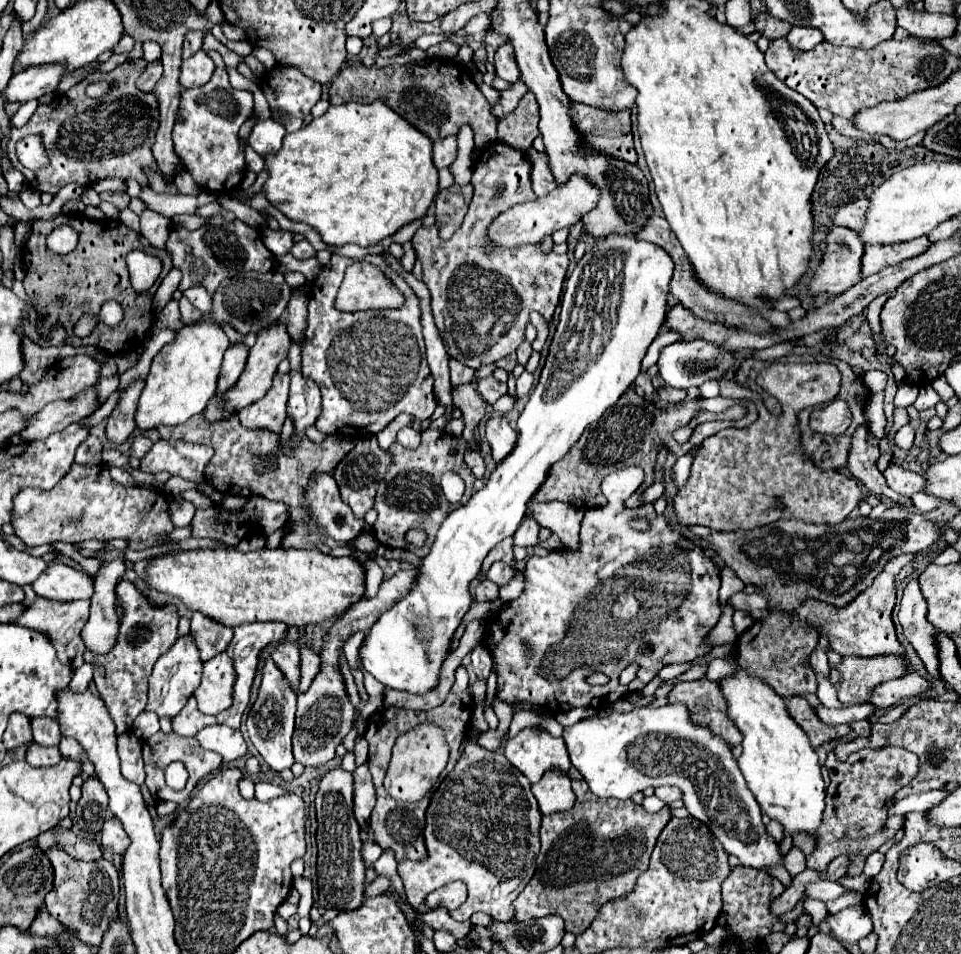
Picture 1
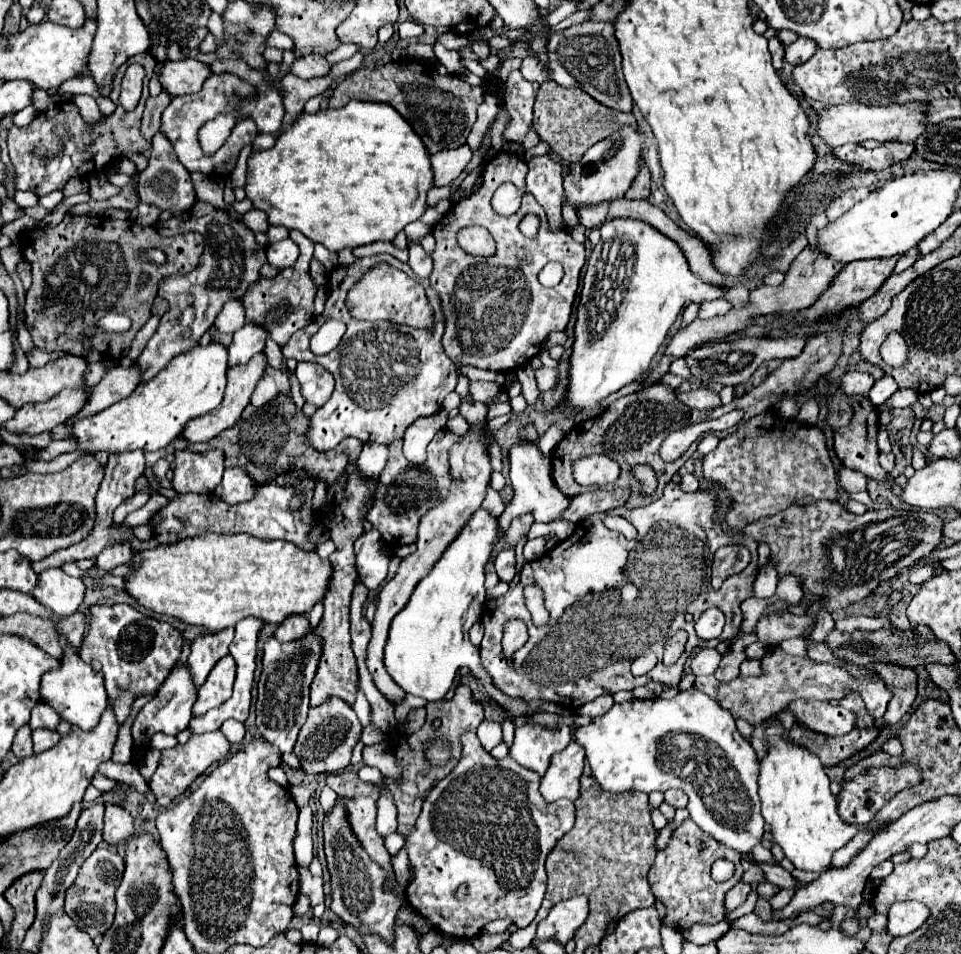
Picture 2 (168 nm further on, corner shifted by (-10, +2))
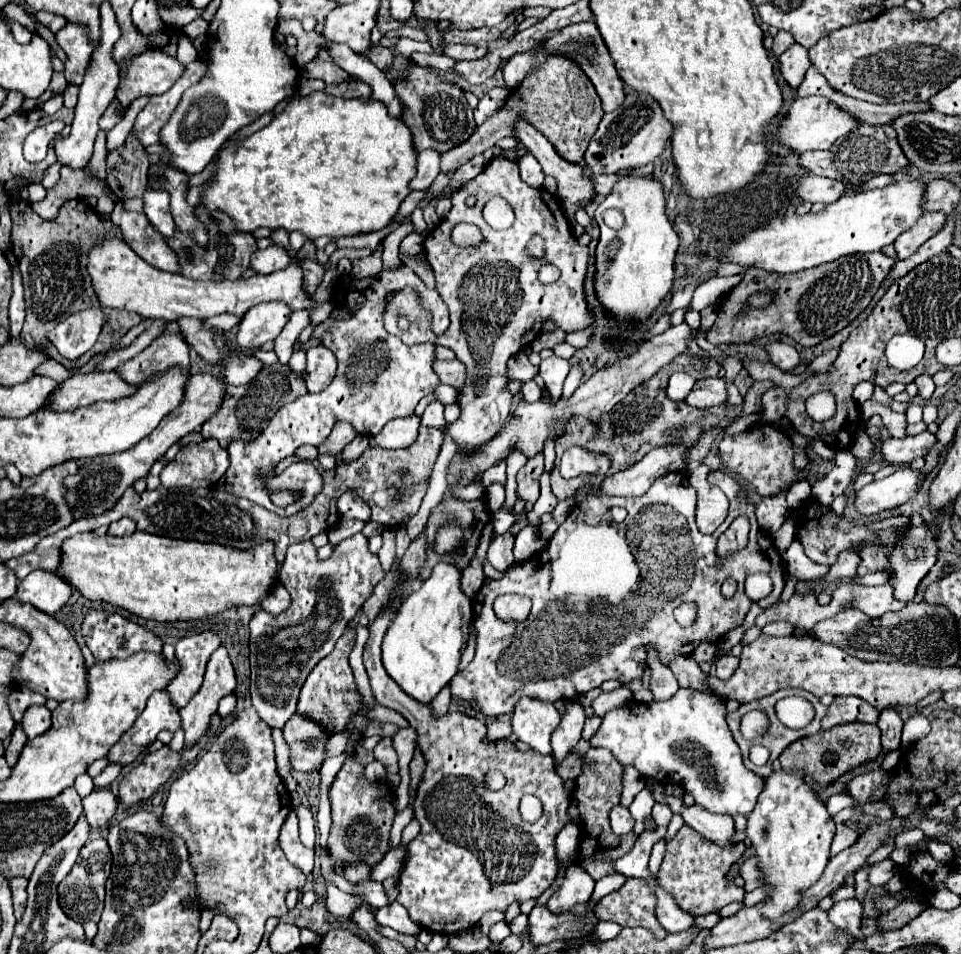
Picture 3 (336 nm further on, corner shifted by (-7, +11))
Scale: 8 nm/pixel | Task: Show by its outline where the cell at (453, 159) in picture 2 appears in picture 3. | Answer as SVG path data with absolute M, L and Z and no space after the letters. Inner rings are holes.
M436 151L418 153L418 157L416 157L416 175L410 181L410 189L412 191L428 189L438 173L440 173L440 155L436 155Z

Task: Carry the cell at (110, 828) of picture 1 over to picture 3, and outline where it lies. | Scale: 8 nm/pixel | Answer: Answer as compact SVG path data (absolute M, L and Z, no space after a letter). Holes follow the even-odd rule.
M96 789L88 797L82 799L82 815L86 817L90 827L104 827L116 813L118 799L110 789Z

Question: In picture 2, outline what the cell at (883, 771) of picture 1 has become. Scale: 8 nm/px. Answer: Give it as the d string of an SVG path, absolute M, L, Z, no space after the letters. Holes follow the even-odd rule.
M905 762L901 766L873 766L867 768L865 772L861 772L859 776L841 782L841 790L837 796L838 812L843 820L849 824L863 825L869 823L877 814L877 810L881 810L897 792L911 788L915 784L921 782L921 768Z

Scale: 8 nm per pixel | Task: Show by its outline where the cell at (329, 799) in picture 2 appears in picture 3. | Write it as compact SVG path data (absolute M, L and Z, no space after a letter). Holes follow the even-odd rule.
M328 885L328 897L326 897L326 909L330 915L334 915L336 919L350 919L352 911L358 909L360 901L352 901L352 895L342 893L336 885Z

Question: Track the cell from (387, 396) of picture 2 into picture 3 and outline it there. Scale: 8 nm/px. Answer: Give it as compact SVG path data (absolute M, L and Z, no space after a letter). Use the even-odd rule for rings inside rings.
M402 265L396 271L380 271L376 277L368 279L354 279L350 275L340 277L340 293L336 293L336 303L346 305L354 311L354 317L348 321L332 321L326 319L316 327L312 337L320 337L322 345L328 347L336 359L338 359L338 373L332 379L332 383L320 391L320 393L306 393L304 397L298 397L296 401L280 407L280 411L270 419L270 423L262 429L258 437L252 441L236 439L230 443L230 467L226 475L220 481L220 487L236 497L246 497L254 501L256 505L280 515L290 517L302 509L306 509L316 497L318 491L322 491L322 475L310 461L296 461L292 463L280 477L272 475L268 479L270 487L288 487L294 491L304 491L306 505L292 505L286 509L272 507L270 499L260 491L260 483L256 483L256 471L266 471L276 463L276 459L284 459L292 455L300 445L319 446L325 441L332 431L332 425L336 421L350 421L358 433L362 435L378 435L382 427L398 417L408 417L414 413L418 401L434 391L434 387L440 383L436 375L432 375L432 359L434 359L434 345L422 343L408 347L398 337L392 337L384 329L382 315L386 308L386 298L392 293L405 287L414 287L420 295L424 307L432 312L434 321L434 333L440 336L448 329L448 309L444 307L444 301L440 295L436 295L436 289L426 289L422 279L406 265Z

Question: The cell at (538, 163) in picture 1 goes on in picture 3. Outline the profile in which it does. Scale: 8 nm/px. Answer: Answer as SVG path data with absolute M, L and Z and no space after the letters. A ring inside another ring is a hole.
M528 153L520 159L520 177L522 177L522 181L526 181L532 187L542 187L542 183L544 183L544 173L542 173L540 163Z

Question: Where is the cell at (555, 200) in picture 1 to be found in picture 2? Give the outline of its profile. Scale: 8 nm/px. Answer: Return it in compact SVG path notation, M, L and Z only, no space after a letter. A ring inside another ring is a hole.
M623 126L621 130L613 132L607 140L593 144L581 162L569 166L569 174L565 176L563 188L563 202L569 204L573 210L597 206L601 202L613 202L625 196L633 178L637 176L637 166L643 150L643 134L631 126Z

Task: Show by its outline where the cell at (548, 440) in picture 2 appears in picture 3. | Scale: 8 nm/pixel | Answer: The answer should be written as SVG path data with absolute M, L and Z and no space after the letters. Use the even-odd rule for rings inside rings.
M552 355L550 359L544 359L540 363L540 377L544 379L546 391L550 393L554 402L558 401L558 397L562 395L562 383L568 375L568 369L570 369L570 363L556 355Z

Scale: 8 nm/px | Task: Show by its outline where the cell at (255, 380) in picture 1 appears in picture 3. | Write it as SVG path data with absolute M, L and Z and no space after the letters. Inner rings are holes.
M198 373L192 375L186 381L184 387L184 401L170 411L160 425L156 427L156 431L152 431L150 437L142 439L136 447L122 451L122 453L112 453L112 455L100 455L100 457L92 457L92 459L82 459L76 461L78 465L78 473L76 475L68 475L64 479L64 487L66 487L66 503L72 507L74 511L74 519L82 519L82 517L92 517L92 515L102 515L106 511L110 511L118 499L122 497L122 493L136 483L138 479L144 479L152 465L164 457L164 453L176 443L180 441L184 435L196 431L202 427L202 423L206 423L212 415L212 411L216 411L216 405L220 405L220 399L224 399L224 383L220 377L212 377L210 373Z

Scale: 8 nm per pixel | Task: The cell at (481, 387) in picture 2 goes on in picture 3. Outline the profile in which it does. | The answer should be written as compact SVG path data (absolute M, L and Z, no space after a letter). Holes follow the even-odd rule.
M434 359L432 369L434 369L434 373L438 375L438 379L442 383L448 383L452 387L460 387L460 383L464 383L466 371L464 371L464 365L458 359L452 359L452 361Z

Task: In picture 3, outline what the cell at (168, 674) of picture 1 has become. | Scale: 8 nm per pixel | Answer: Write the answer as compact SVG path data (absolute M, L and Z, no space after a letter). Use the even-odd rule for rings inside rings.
M156 691L150 699L146 709L140 713L136 719L134 727L130 727L120 741L108 751L106 759L110 763L120 763L120 765L130 765L144 749L156 741L156 735L162 729L176 731L180 727L180 715L178 709L168 703L168 693L166 691Z

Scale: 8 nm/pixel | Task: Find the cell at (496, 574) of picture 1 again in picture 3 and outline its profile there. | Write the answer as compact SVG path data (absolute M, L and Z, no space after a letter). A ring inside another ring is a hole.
M502 533L502 535L498 535L498 537L490 543L486 559L488 559L498 571L506 571L506 569L514 563L512 547L514 547L514 535L512 535L512 533Z

